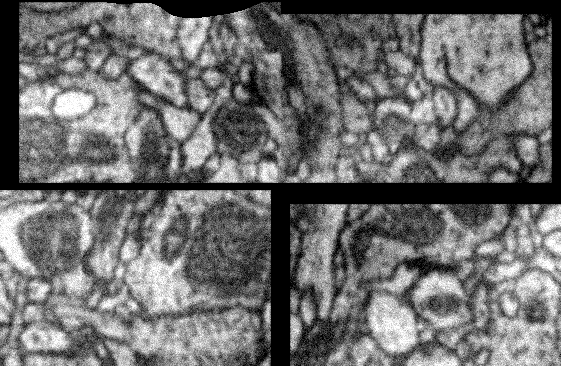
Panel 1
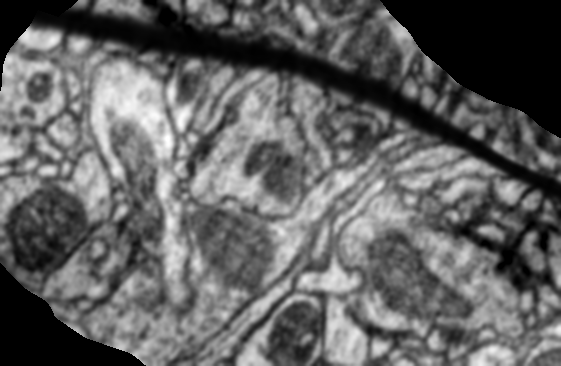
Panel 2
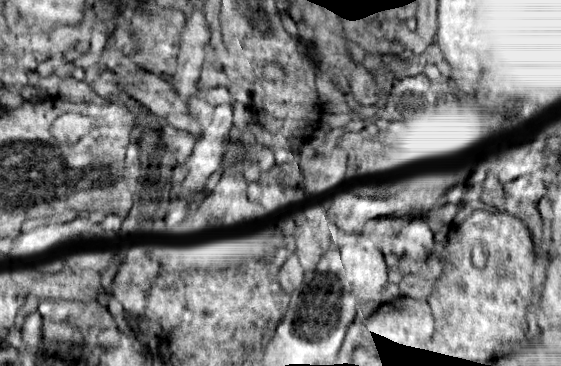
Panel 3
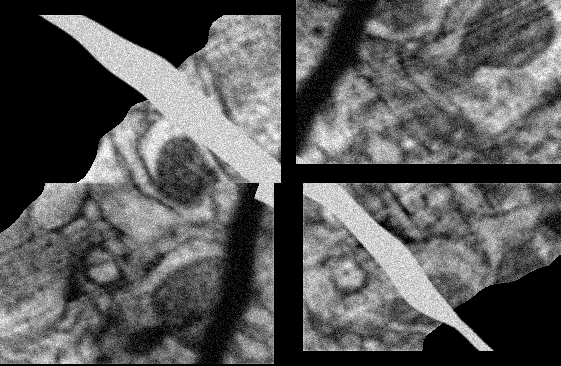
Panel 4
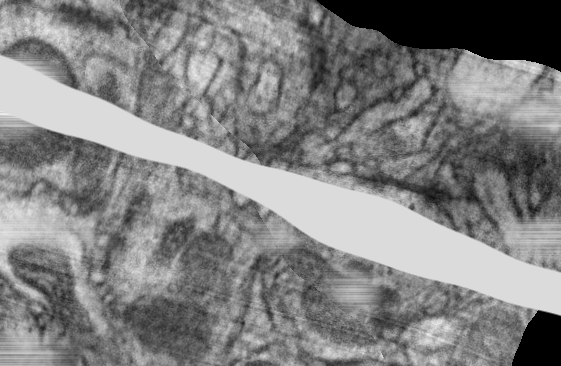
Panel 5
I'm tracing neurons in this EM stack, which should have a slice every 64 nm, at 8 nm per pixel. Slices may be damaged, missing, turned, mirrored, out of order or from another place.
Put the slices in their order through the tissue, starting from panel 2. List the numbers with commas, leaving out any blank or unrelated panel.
2, 5, 4, 3, 1

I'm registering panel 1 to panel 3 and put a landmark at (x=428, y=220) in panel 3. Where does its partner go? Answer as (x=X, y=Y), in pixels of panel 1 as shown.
(x=458, y=272)

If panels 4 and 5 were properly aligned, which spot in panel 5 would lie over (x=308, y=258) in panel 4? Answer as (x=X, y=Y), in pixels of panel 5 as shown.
(x=272, y=126)

